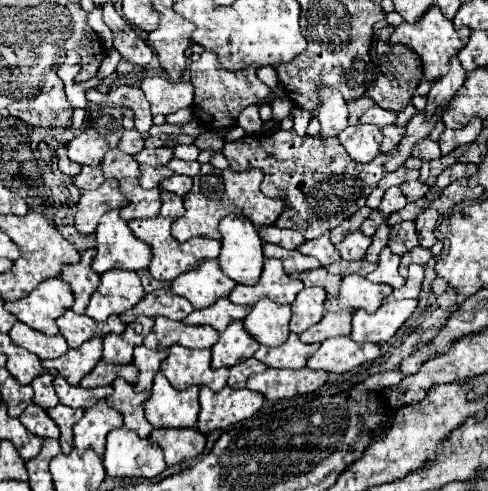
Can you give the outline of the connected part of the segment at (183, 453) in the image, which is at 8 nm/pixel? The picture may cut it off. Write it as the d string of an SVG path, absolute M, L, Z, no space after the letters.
M155 428L151 432L151 438L163 448L167 466L173 466L185 458L199 456L207 442L207 436L203 432L197 432L197 428Z

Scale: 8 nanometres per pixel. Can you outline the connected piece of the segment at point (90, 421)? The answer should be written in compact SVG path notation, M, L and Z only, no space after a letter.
M97 400L97 404L93 404L93 408L87 408L83 418L73 426L73 446L77 448L77 452L93 448L99 456L103 456L105 436L119 426L123 426L123 416L109 408L105 400Z

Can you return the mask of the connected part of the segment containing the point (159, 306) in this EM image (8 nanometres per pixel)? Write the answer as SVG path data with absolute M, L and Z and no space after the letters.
M159 288L151 294L147 294L141 302L137 302L127 312L123 312L121 320L125 324L133 322L137 316L151 316L151 318L165 316L171 320L183 320L191 312L193 312L193 306L185 298L173 294L169 288Z

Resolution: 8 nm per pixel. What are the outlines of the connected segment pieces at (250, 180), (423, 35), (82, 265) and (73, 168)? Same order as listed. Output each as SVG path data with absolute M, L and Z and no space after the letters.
M203 164L201 172L193 176L193 188L185 196L185 216L173 222L173 236L179 242L185 242L193 236L207 236L207 238L221 238L219 236L219 222L227 214L243 214L247 216L257 228L275 224L279 214L283 212L285 198L269 198L261 192L259 184L263 180L263 172L259 168L249 168L245 172L235 172L231 168L217 170L211 164Z
M431 6L423 16L421 20L409 24L409 22L403 22L395 28L395 32L391 34L391 44L407 44L409 48L413 48L413 52L419 54L421 58L421 64L423 64L423 74L427 80L437 80L439 76L443 76L443 72L447 70L447 64L449 64L449 58L453 54L457 54L465 42L469 40L469 34L471 30L469 28L459 28L455 30L453 22L451 20L445 20L445 16L441 16L441 10Z
M95 248L85 250L81 254L81 262L63 264L63 270L61 270L61 280L65 280L73 290L73 296L75 296L73 312L77 312L77 314L85 312L93 290L97 290L97 286L99 286L99 274L93 272L93 268L91 268L93 256L95 256Z
M61 146L59 150L57 150L57 156L59 156L59 170L63 172L63 174L67 174L67 176L77 176L77 172L81 172L81 166L79 164L75 164L75 162L71 162L69 158L67 158L67 148L65 146Z

